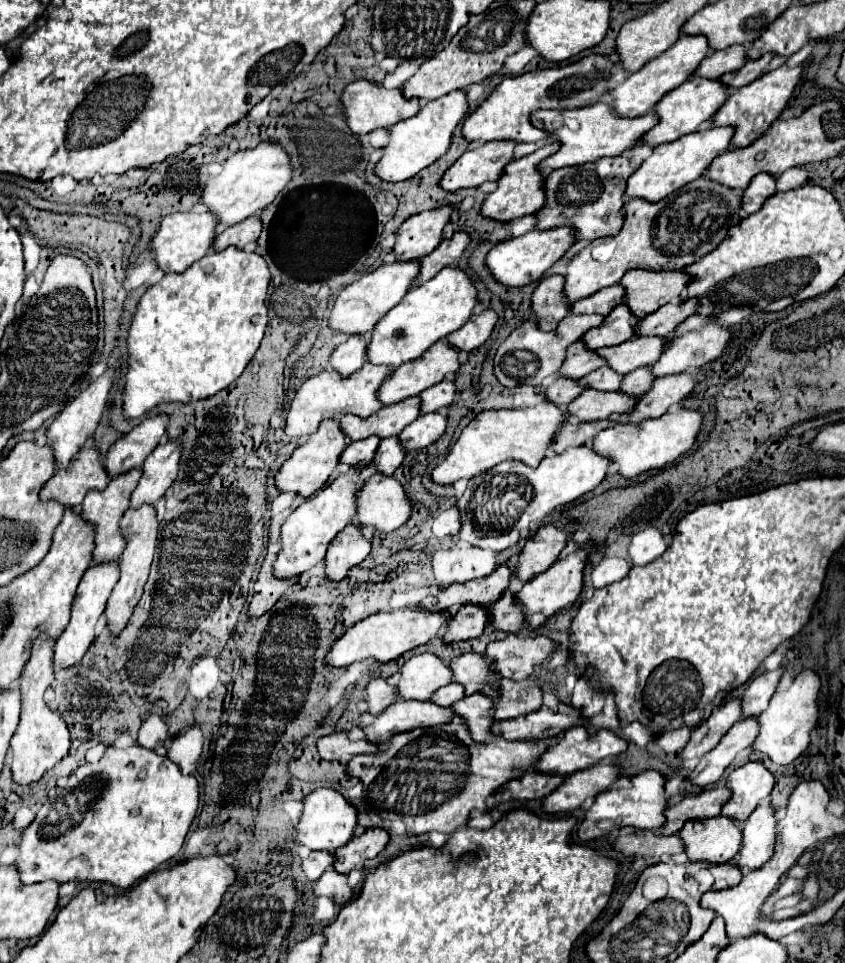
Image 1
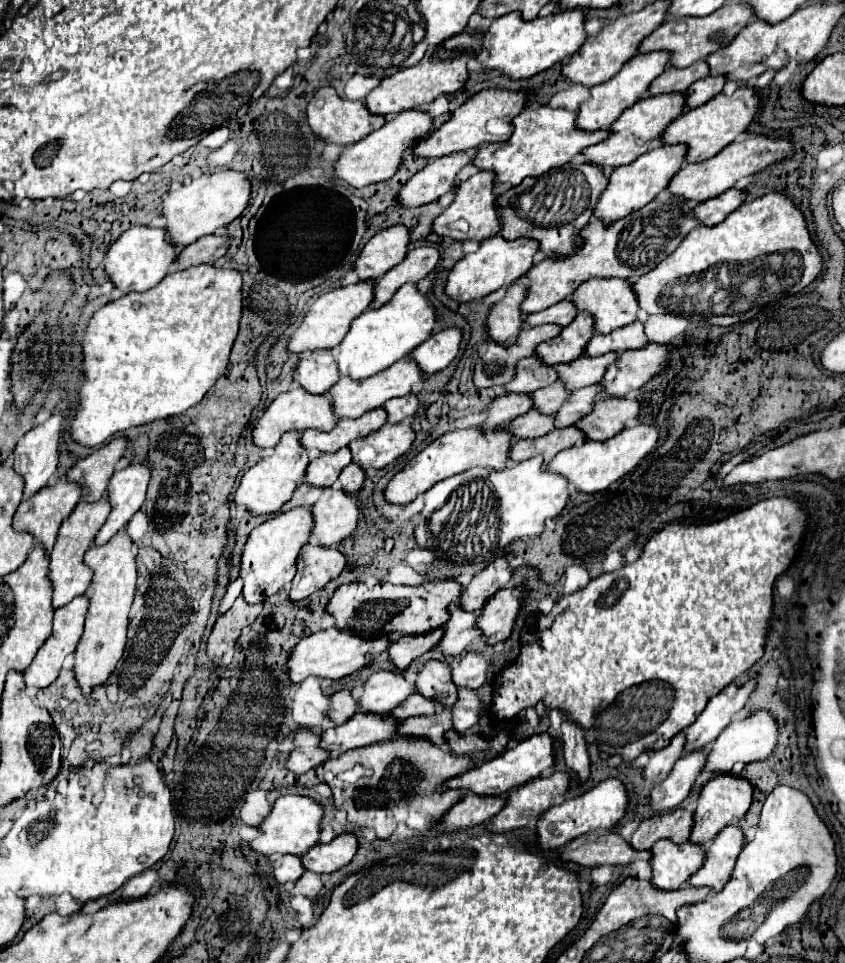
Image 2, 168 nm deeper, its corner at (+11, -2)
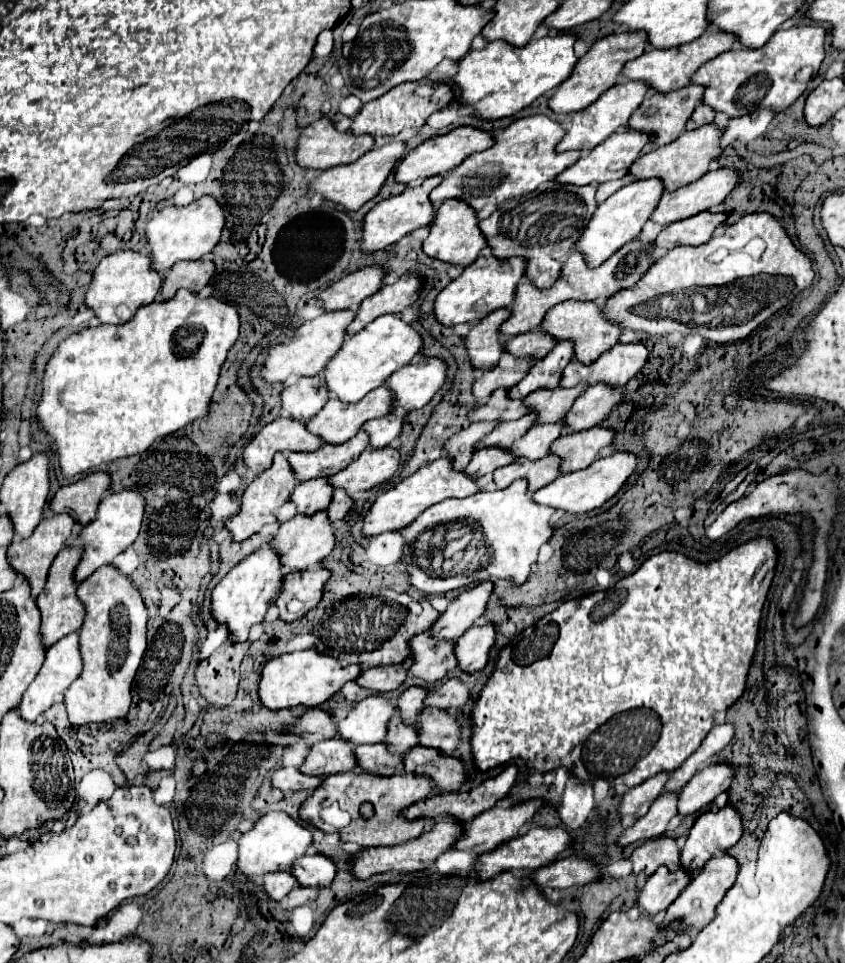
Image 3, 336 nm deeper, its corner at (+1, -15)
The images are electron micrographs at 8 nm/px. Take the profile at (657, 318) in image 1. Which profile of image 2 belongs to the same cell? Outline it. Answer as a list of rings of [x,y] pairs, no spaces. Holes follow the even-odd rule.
[[[640,320],[622,326],[610,334],[596,334],[592,342],[588,342],[586,356],[598,356],[606,352],[626,352],[632,348],[644,348],[648,344],[648,336],[644,334],[644,324]]]

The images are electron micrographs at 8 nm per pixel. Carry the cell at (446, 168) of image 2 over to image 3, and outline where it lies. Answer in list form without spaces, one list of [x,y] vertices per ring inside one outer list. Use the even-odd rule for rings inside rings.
[[[428,177],[424,179],[420,185],[416,185],[414,189],[412,187],[406,187],[400,195],[396,197],[390,197],[390,199],[384,199],[380,201],[378,205],[374,205],[366,217],[364,217],[364,225],[362,225],[362,237],[360,237],[360,251],[362,253],[374,253],[374,251],[380,251],[380,249],[386,249],[388,245],[394,245],[398,243],[404,235],[412,233],[414,229],[418,227],[424,227],[430,223],[430,219],[434,217],[434,207],[428,199],[430,191],[440,183],[442,177]]]

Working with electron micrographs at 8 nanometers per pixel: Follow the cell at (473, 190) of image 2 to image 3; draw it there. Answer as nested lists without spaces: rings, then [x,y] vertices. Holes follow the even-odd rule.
[[[450,199],[444,201],[440,205],[440,209],[436,211],[432,223],[430,223],[430,235],[428,239],[422,243],[422,251],[428,257],[440,259],[444,263],[450,265],[460,265],[466,267],[470,263],[474,263],[474,259],[478,257],[478,253],[486,249],[486,239],[482,239],[482,233],[478,231],[478,219],[476,219],[476,211],[472,207],[468,207],[462,201]]]

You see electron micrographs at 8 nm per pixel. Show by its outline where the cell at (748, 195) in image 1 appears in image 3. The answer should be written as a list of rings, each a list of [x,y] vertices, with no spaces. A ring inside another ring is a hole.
[[[700,213],[664,227],[654,239],[654,247],[672,249],[676,245],[702,245],[706,243],[714,229],[726,221],[724,213]]]

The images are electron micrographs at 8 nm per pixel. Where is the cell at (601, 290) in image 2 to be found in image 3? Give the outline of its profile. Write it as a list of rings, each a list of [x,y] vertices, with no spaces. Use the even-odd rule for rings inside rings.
[[[574,301],[558,303],[544,315],[544,319],[540,323],[540,331],[548,333],[556,341],[560,341],[560,339],[572,341],[574,343],[572,361],[590,365],[598,359],[598,355],[602,355],[602,351],[608,351],[610,347],[614,347],[618,343],[618,335],[622,333],[622,329],[618,325],[606,323],[606,319],[602,319],[602,315],[598,315],[598,307],[600,305],[596,305],[596,303],[574,303]]]

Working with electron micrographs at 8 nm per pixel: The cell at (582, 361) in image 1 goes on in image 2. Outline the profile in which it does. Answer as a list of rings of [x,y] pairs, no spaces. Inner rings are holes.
[[[524,358],[520,366],[516,368],[516,378],[508,382],[506,390],[508,392],[518,392],[518,394],[532,394],[538,388],[544,388],[552,382],[558,380],[558,372],[546,364],[542,358]]]

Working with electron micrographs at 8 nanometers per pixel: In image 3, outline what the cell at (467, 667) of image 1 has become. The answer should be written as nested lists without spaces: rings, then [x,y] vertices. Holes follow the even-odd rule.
[[[408,687],[400,695],[400,699],[396,703],[396,709],[398,709],[400,717],[402,717],[402,723],[412,725],[412,723],[418,721],[418,715],[424,709],[422,707],[422,695],[426,695],[426,689],[422,689],[422,687]]]

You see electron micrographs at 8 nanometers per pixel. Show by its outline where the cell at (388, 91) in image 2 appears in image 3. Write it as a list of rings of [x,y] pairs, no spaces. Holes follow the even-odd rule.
[[[424,81],[402,83],[402,87],[394,87],[386,95],[364,103],[362,109],[356,113],[356,117],[352,119],[350,133],[352,135],[366,133],[366,135],[376,137],[376,135],[398,135],[402,129],[408,129],[408,127],[420,129],[434,111],[440,111],[442,107],[450,105],[450,101],[454,99],[454,95],[450,95],[450,87],[446,87],[446,85],[438,85],[438,89],[432,95],[424,95],[420,89],[422,85],[424,85]]]

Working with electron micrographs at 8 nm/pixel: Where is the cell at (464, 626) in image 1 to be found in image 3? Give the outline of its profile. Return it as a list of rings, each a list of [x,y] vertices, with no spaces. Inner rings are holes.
[[[406,661],[400,665],[390,665],[390,667],[372,667],[368,671],[362,671],[354,683],[360,685],[362,689],[370,689],[376,693],[386,693],[392,689],[398,689],[400,683],[406,679]]]

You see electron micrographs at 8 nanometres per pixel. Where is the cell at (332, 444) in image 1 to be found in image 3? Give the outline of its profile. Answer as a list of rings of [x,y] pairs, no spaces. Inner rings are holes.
[[[276,453],[276,455],[274,455],[274,461],[272,461],[272,467],[266,469],[264,473],[260,473],[260,475],[244,489],[240,511],[238,511],[234,517],[230,517],[230,519],[224,521],[224,527],[230,531],[232,541],[244,541],[244,539],[248,539],[250,535],[258,533],[264,525],[274,523],[274,521],[276,521],[274,511],[280,509],[280,507],[288,501],[290,491],[294,489],[294,485],[296,485],[296,479],[294,479],[294,475],[292,475],[292,471],[290,471],[290,465],[286,463],[286,457],[284,457],[282,453]]]

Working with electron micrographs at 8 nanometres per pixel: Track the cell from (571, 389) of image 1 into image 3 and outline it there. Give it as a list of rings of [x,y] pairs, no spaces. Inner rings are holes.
[[[472,423],[470,427],[458,431],[456,435],[452,435],[442,449],[446,451],[446,455],[452,459],[452,469],[454,471],[462,471],[462,467],[466,467],[466,463],[470,461],[470,455],[474,455],[474,451],[470,451],[470,447],[474,447],[474,443],[478,439],[482,439],[482,435],[486,435],[486,431],[492,431],[498,423]]]

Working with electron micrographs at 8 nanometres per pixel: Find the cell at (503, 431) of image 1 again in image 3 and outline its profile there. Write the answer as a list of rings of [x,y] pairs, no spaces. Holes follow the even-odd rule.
[[[438,459],[434,463],[428,463],[424,467],[420,467],[414,475],[402,479],[398,485],[394,485],[392,489],[388,489],[386,493],[382,493],[372,507],[368,509],[368,513],[364,515],[364,527],[362,527],[362,535],[364,537],[374,537],[386,531],[400,531],[406,525],[410,525],[422,511],[426,511],[430,505],[436,505],[444,499],[450,497],[468,497],[478,493],[478,483],[474,483],[474,479],[466,479],[466,475],[462,473],[454,473],[450,465],[450,459]]]

